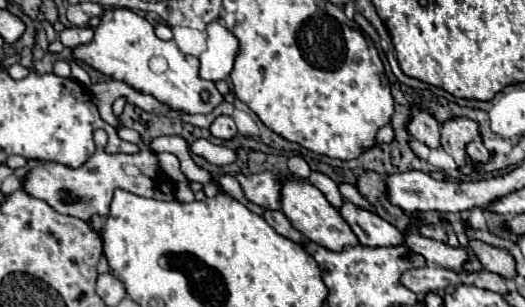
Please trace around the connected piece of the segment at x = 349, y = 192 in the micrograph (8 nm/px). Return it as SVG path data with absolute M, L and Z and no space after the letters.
M339 183L339 191L341 191L341 195L343 195L343 199L347 199L347 201L351 201L351 203L355 203L357 207L363 207L363 209L369 209L369 211L373 211L373 207L359 195L359 191L351 185L351 183Z

